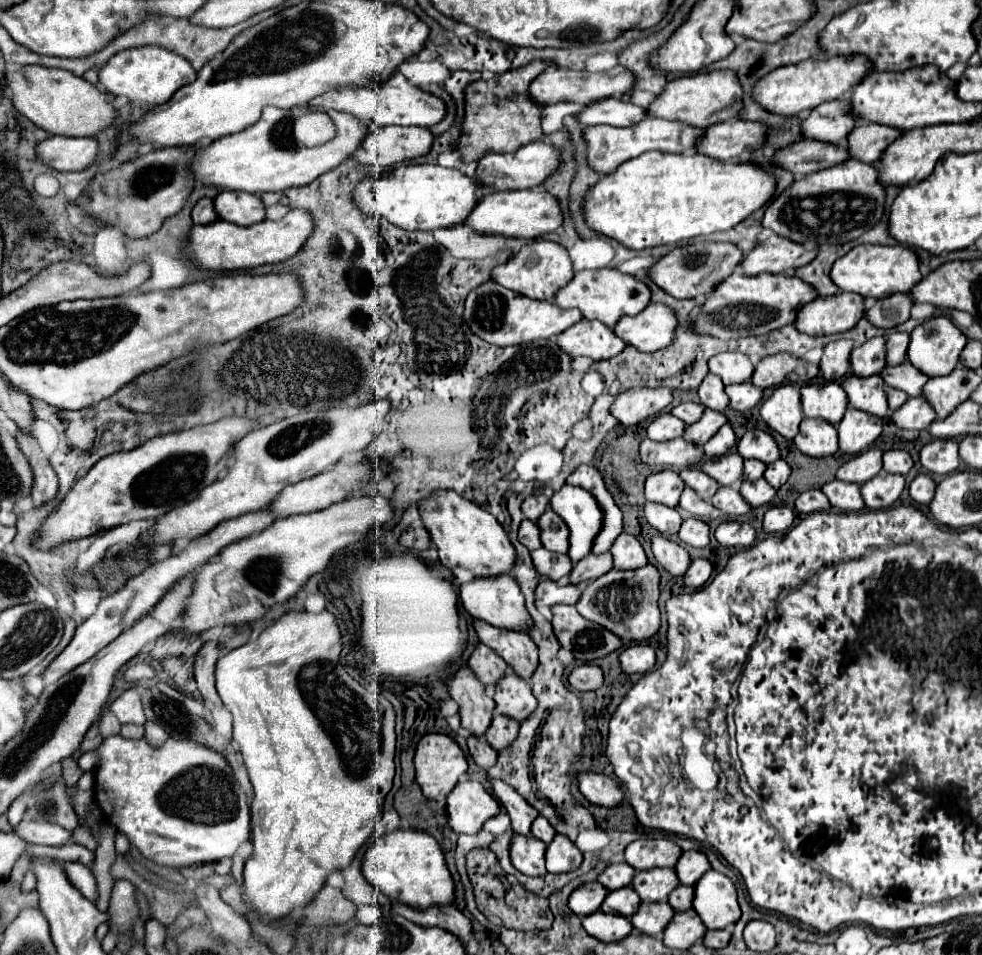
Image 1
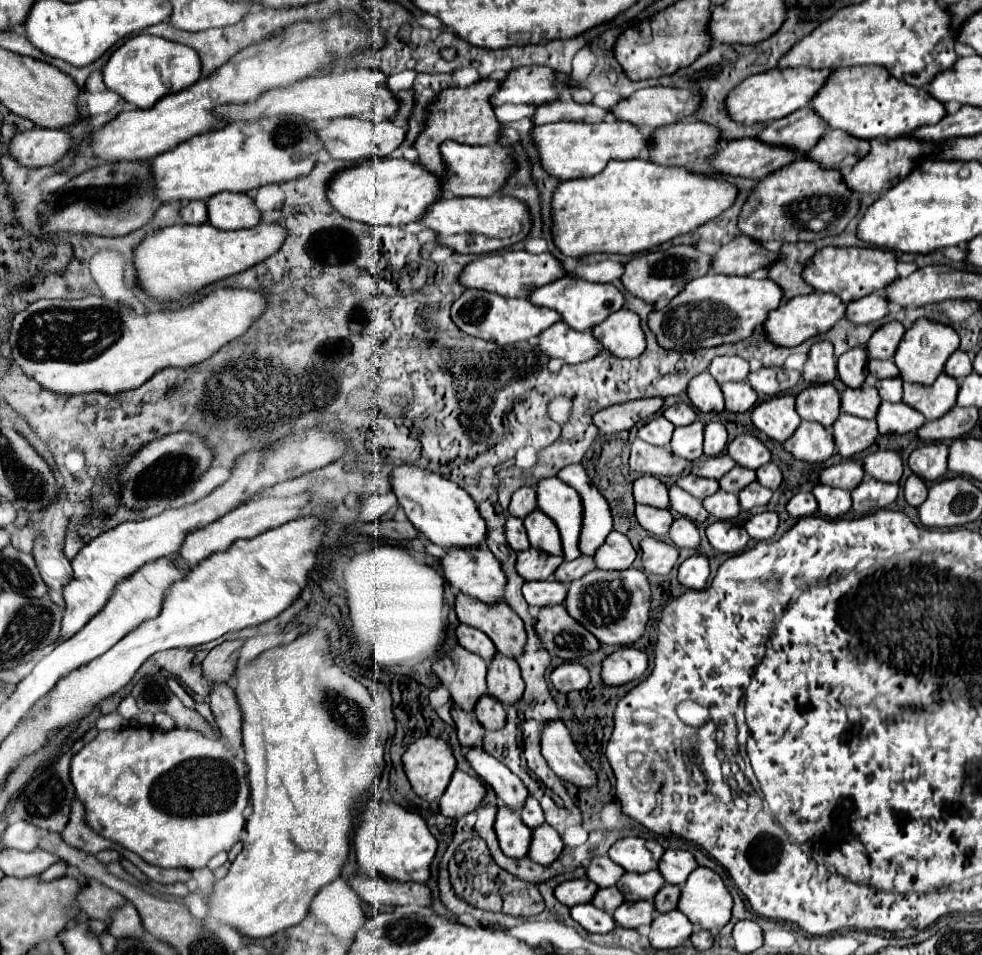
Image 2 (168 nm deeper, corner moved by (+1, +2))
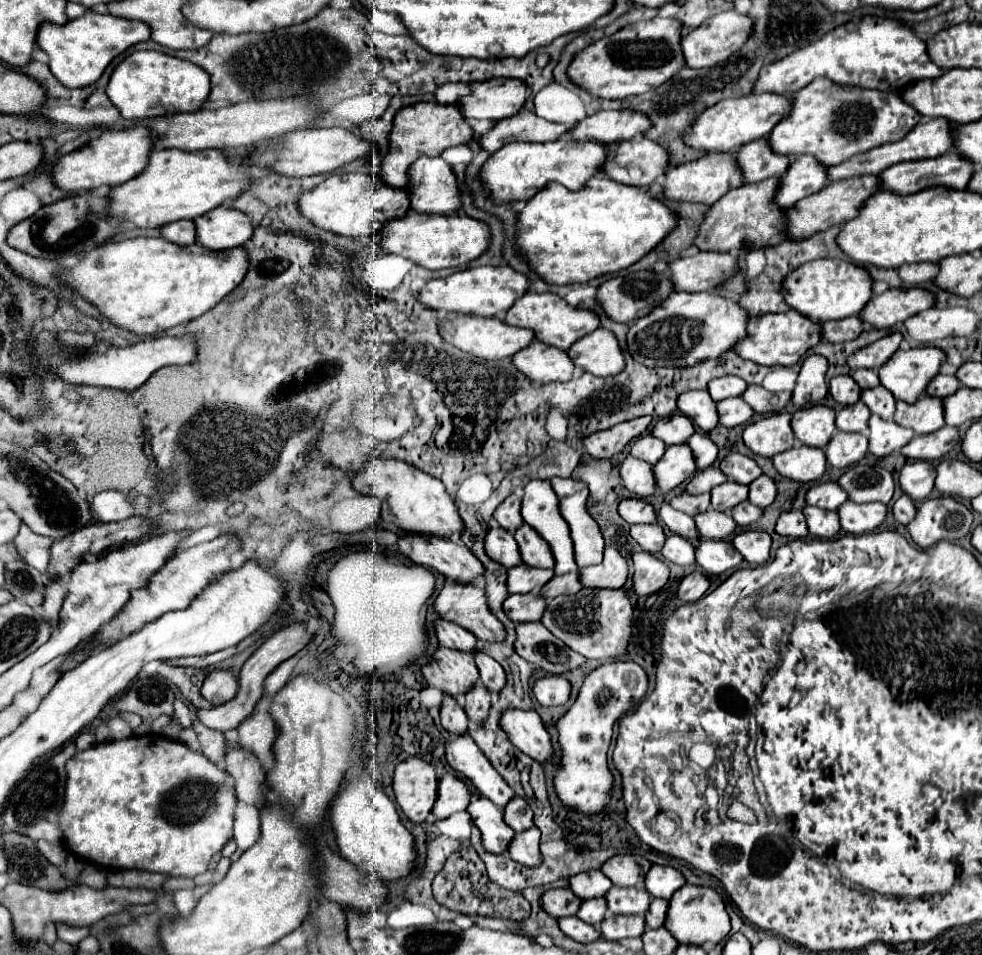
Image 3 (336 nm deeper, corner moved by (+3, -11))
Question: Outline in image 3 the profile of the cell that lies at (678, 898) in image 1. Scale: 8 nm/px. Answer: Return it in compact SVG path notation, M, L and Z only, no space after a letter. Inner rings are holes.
M653 899L651 901L651 907L645 915L645 923L647 923L647 929L659 929L663 925L667 917L667 901L663 899Z

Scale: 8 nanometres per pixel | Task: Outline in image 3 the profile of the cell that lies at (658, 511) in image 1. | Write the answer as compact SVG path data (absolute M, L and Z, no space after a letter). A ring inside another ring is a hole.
M657 523L651 525L633 525L631 527L631 537L641 545L643 551L647 553L659 553L665 541L665 533Z

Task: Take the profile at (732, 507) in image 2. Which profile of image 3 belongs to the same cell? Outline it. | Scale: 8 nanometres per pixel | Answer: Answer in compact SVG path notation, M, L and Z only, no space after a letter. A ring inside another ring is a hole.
M709 509L707 513L701 513L695 517L695 525L701 537L705 539L725 539L735 531L735 521L729 513L715 513Z

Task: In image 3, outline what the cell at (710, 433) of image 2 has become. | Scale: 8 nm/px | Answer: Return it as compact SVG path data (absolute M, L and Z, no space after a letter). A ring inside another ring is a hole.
M703 433L691 435L687 445L689 445L689 449L691 449L693 457L695 457L697 469L701 469L701 471L711 467L711 463L717 459L717 451L719 451L717 445L707 435L703 435Z

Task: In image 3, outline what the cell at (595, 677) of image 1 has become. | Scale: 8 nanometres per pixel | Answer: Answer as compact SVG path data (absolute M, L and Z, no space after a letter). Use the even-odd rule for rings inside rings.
M547 675L547 677L541 677L535 681L533 695L545 707L563 705L571 695L571 685L567 679L559 677L559 675Z

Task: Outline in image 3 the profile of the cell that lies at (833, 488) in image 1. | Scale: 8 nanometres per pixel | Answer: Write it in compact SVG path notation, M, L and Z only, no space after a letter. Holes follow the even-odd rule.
M805 507L803 515L807 519L807 529L809 535L815 539L833 539L841 525L839 525L839 515L835 511L825 511L819 507Z

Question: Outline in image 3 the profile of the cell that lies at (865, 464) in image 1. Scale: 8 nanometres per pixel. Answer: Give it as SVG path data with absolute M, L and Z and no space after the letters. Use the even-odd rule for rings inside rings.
M833 481L817 483L805 493L807 505L815 505L827 511L837 511L839 505L845 501L847 501L847 493L843 493L843 489L839 489L839 485Z

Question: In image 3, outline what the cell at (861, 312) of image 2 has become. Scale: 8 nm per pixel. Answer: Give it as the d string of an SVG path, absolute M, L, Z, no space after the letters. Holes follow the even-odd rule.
M845 317L839 321L825 321L823 329L821 329L821 339L825 339L827 343L845 343L855 339L861 333L863 323L859 321L859 317Z

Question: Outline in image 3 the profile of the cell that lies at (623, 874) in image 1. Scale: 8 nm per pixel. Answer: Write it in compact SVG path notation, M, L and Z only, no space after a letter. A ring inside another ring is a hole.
M591 869L591 871L569 877L569 887L579 899L603 897L611 885L613 883L599 869Z

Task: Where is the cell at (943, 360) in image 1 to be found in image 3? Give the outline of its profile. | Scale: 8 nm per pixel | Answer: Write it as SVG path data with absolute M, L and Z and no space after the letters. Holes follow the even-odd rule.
M937 347L899 349L881 369L881 385L891 391L895 399L915 403L923 395L923 387L939 373L939 365L945 353Z

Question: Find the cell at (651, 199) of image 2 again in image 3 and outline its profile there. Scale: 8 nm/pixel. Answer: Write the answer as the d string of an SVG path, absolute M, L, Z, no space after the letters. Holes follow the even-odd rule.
M597 173L591 181L585 183L579 191L563 189L563 185L551 181L547 183L535 197L527 201L527 205L519 211L515 223L515 241L519 257L529 265L529 269L539 275L549 285L573 285L573 283L587 283L595 277L615 273L627 269L643 255L647 255L663 237L675 229L677 217L671 209L667 209L661 201L653 199L649 193L639 191L637 187L621 185Z

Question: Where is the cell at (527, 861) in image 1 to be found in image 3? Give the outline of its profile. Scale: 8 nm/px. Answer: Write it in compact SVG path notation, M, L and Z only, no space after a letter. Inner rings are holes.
M477 797L469 803L467 807L473 823L481 831L481 839L487 851L491 853L505 853L507 851L507 841L515 835L511 827L503 821L503 811L487 801L485 797Z

